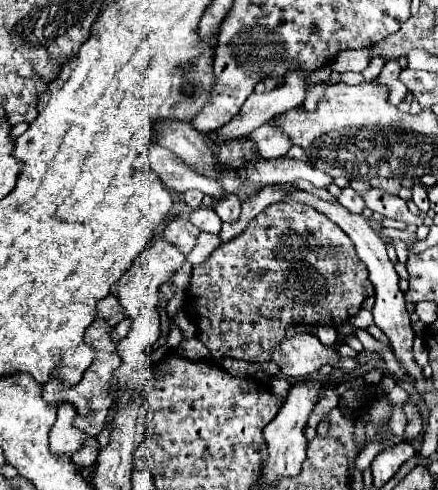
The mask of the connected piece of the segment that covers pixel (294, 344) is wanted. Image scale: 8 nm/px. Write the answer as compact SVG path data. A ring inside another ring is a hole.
M295 334L283 338L275 350L271 350L271 362L275 362L283 376L303 378L319 372L323 364L339 366L341 370L355 368L355 358L339 358L333 348L327 348L313 334Z

